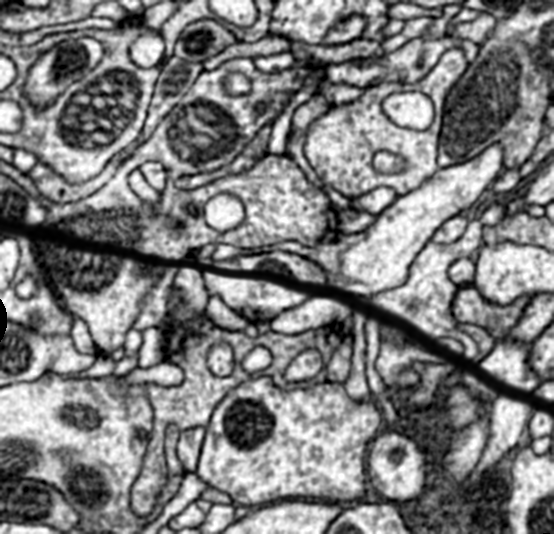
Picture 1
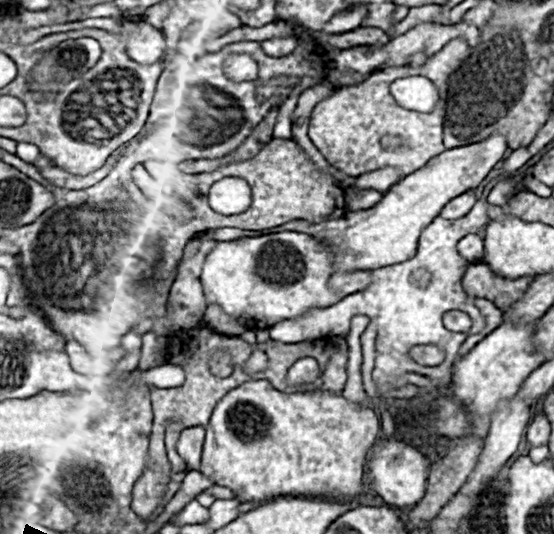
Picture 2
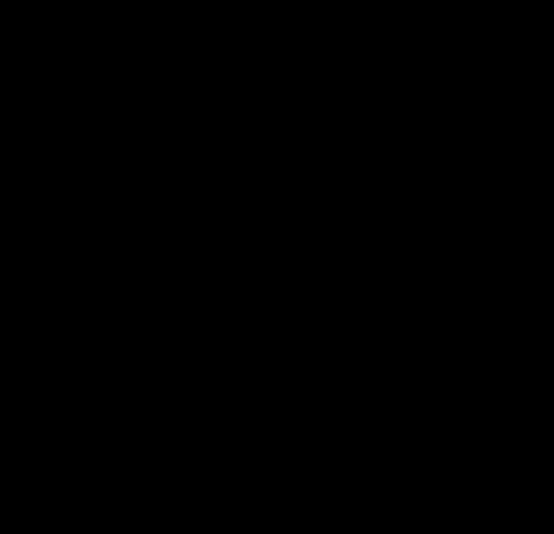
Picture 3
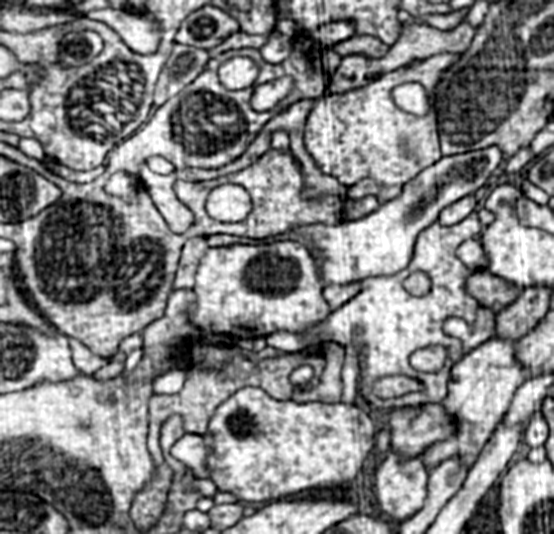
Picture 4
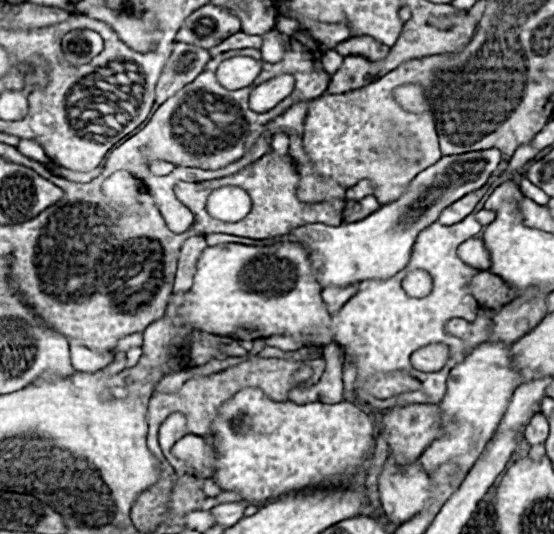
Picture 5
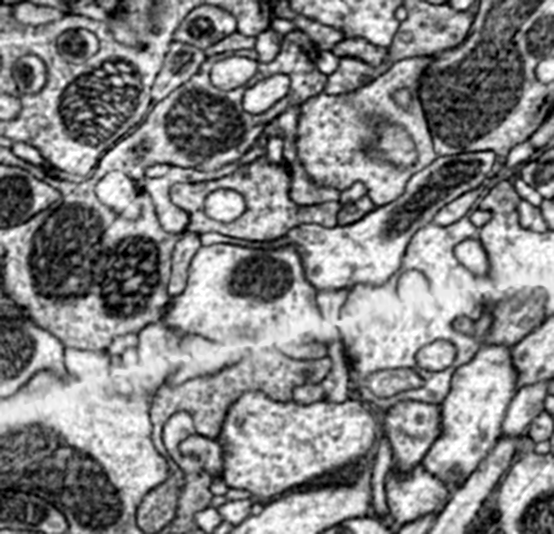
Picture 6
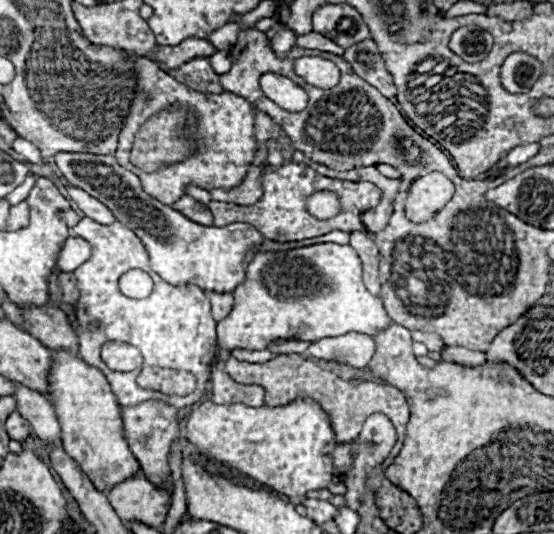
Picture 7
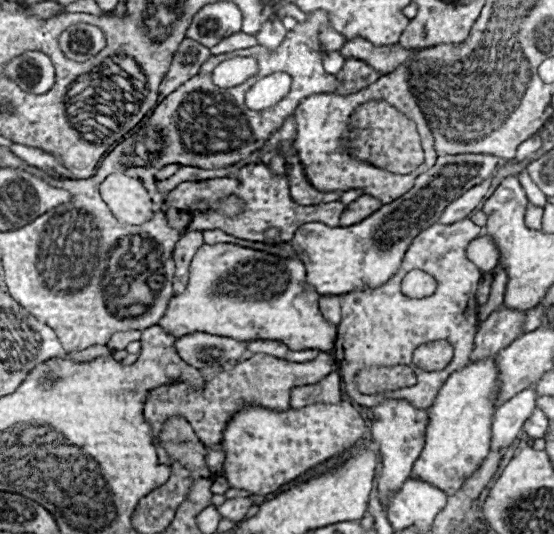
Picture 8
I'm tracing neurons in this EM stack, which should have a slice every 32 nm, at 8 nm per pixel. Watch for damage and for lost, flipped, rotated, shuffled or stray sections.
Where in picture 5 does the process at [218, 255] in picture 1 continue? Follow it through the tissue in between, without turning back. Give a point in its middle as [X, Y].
[216, 239]

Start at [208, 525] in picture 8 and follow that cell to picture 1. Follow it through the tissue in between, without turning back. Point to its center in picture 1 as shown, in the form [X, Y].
[192, 516]

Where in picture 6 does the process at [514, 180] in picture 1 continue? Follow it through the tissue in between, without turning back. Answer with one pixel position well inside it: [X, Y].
[521, 153]

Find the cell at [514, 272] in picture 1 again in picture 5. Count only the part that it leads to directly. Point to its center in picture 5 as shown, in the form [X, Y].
[528, 259]

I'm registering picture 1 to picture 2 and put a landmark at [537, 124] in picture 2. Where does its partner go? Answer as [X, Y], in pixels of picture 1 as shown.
[532, 140]

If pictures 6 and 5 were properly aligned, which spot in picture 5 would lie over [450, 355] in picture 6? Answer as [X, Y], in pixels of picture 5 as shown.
[445, 356]

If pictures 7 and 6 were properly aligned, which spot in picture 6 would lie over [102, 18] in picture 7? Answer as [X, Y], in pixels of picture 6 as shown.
[446, 19]

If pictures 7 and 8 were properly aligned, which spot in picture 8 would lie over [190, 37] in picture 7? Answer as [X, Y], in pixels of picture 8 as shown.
[363, 37]

